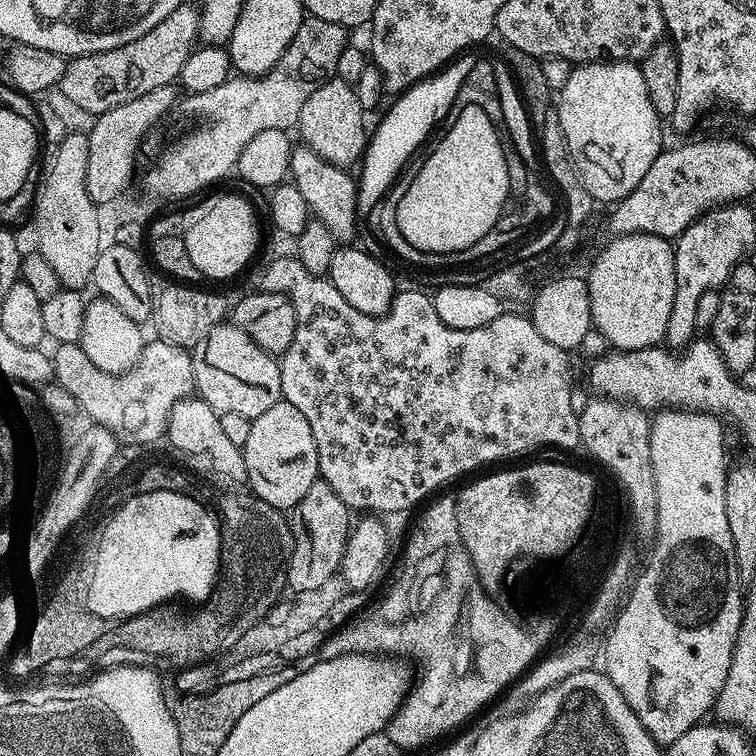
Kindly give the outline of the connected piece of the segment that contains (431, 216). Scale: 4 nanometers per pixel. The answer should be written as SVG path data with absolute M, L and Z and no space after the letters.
M473 112L460 116L458 130L448 128L445 135L437 142L436 149L425 155L418 178L410 182L410 190L394 206L402 238L425 254L464 254L505 214L504 203L510 199L502 142L494 139L485 116Z

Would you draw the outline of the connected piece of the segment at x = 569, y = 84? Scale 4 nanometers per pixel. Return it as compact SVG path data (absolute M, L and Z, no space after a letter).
M606 60L591 64L578 64L558 91L558 103L554 111L558 114L562 134L568 143L568 153L572 155L572 163L580 181L586 186L593 201L600 200L607 206L626 198L646 178L646 170L654 166L654 158L662 150L660 144L660 124L662 117L654 110L650 102L650 94L646 94L646 78L642 78L639 63L626 60Z

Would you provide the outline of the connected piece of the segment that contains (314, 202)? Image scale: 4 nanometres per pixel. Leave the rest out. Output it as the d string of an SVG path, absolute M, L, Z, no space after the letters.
M306 146L293 147L288 170L291 183L296 185L302 198L306 198L309 213L323 222L338 242L355 241L358 236L356 219L358 184L354 176L348 173L351 171L345 170L341 165L326 162L326 158L314 154L314 150Z

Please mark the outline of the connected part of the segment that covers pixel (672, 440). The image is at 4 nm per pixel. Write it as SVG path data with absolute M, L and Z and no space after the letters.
M710 412L655 413L649 438L658 498L656 541L651 545L648 565L639 569L623 607L607 629L608 641L602 644L603 671L661 746L682 738L686 730L713 711L730 670L734 642L744 617L745 593L734 558L734 542L730 542L730 522L726 522L724 487L729 465L724 464L724 428L716 420Z

